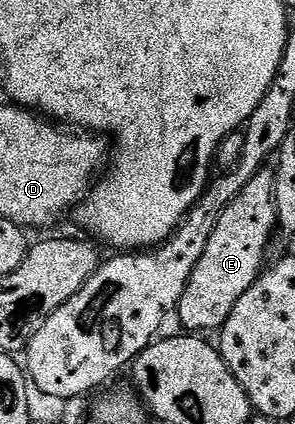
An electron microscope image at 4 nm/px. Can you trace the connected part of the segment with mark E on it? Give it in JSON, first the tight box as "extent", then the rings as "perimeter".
{"extent":[177,168,276,332],"perimeter":[[[264,168],[248,180],[225,212],[221,212],[217,228],[213,228],[213,236],[209,236],[209,244],[205,244],[205,252],[201,260],[197,260],[189,276],[189,284],[185,284],[185,292],[177,307],[179,322],[187,329],[184,331],[218,332],[223,329],[229,312],[233,312],[233,304],[249,292],[251,285],[263,273],[263,254],[265,258],[273,242],[271,233],[274,235],[276,230],[275,175]]]}

